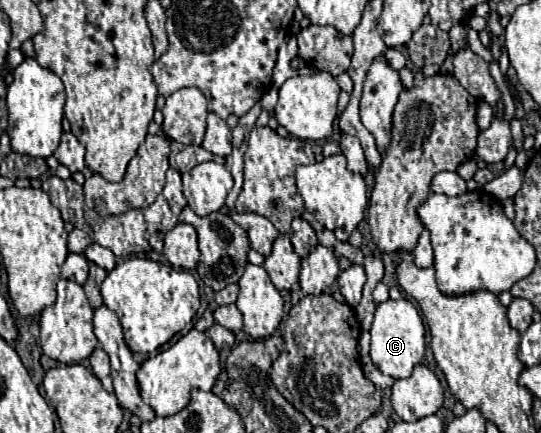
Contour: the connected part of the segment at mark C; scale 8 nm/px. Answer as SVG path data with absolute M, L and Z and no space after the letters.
M387 300L377 306L373 326L371 326L371 350L369 356L373 364L391 378L407 378L425 354L425 326L417 308L407 300Z

